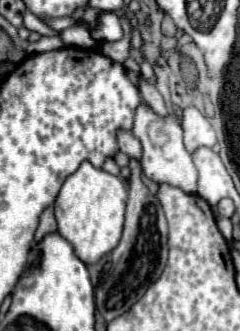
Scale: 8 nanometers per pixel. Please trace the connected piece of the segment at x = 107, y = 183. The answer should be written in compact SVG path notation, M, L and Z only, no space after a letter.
M83 162L79 170L65 180L55 200L55 218L59 224L59 234L73 246L77 258L81 258L85 264L97 264L121 240L125 206L127 188L123 180L101 168L91 166L89 162Z

